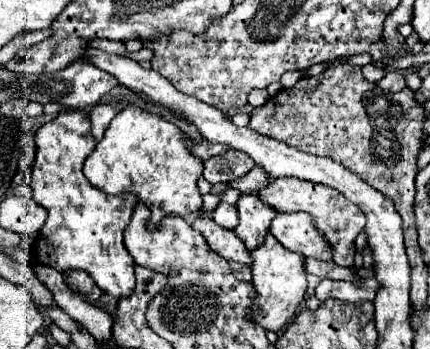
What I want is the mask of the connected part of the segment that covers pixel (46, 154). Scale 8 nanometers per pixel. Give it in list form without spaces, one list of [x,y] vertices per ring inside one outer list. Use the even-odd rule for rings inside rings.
[[[69,111],[61,113],[57,119],[51,123],[45,123],[39,133],[35,135],[37,143],[37,155],[39,161],[35,159],[33,167],[33,199],[47,209],[49,217],[47,223],[41,229],[41,241],[37,239],[37,263],[49,265],[57,271],[69,271],[69,269],[81,269],[85,271],[95,285],[103,291],[103,297],[97,301],[99,309],[107,311],[111,317],[117,309],[117,301],[121,297],[129,297],[135,289],[135,263],[131,261],[125,245],[123,245],[123,231],[131,221],[133,209],[137,199],[133,195],[107,195],[99,189],[95,189],[87,177],[83,175],[83,161],[89,157],[89,153],[95,149],[95,139],[91,133],[87,133],[87,115],[81,111]]]

